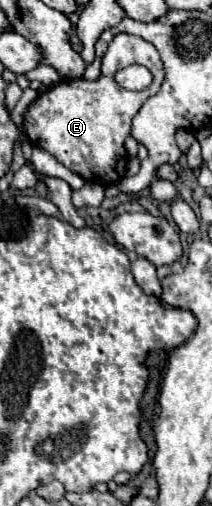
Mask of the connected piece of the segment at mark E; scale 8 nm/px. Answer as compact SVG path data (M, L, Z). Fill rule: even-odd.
M119 34L113 38L103 56L101 72L103 76L95 82L75 78L49 86L31 102L25 114L23 134L33 146L53 154L65 168L79 174L83 180L107 186L119 182L127 172L127 150L123 144L131 132L133 116L151 94L159 92L163 84L163 62L153 44L139 36ZM129 64L143 64L153 72L153 84L147 90L131 92L113 80L115 72L127 68Z

